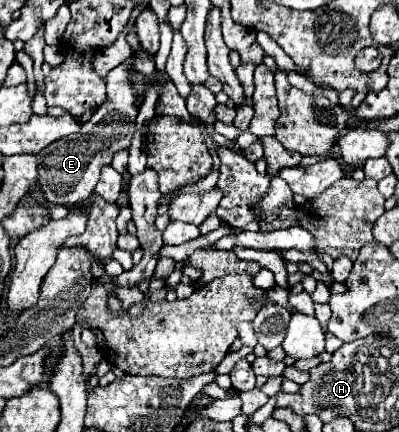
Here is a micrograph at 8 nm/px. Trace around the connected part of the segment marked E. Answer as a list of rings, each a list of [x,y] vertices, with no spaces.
[[[128,58],[126,62],[122,62],[118,68],[110,70],[108,76],[106,76],[106,94],[108,94],[108,102],[102,104],[94,116],[80,128],[78,134],[70,134],[66,138],[60,138],[58,142],[52,142],[50,146],[46,146],[46,150],[38,152],[38,184],[44,192],[44,196],[54,202],[54,204],[76,204],[84,198],[88,198],[92,192],[94,192],[94,186],[100,178],[100,170],[102,166],[110,164],[112,162],[112,156],[124,148],[130,146],[130,140],[136,132],[136,114],[138,114],[138,108],[134,106],[136,102],[136,92],[132,90],[132,86],[128,84],[128,70],[132,68],[132,58]]]

